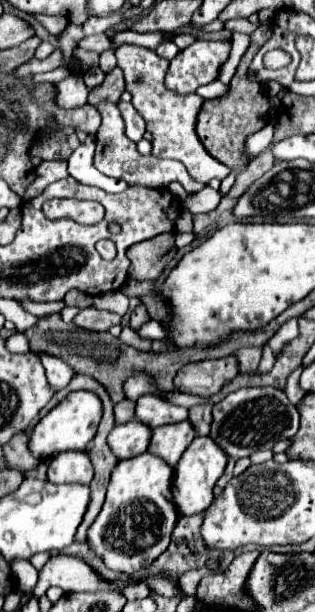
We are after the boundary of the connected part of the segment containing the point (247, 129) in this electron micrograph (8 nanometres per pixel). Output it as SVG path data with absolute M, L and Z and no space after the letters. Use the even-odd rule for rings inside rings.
M258 26L252 34L250 34L250 46L244 52L238 70L230 82L230 92L222 98L214 98L214 100L204 100L204 106L198 114L198 124L196 124L196 132L200 142L204 144L204 148L222 164L226 164L228 168L234 170L242 170L242 166L248 162L242 156L242 144L244 138L256 130L260 130L262 126L266 126L266 118L268 118L268 94L266 90L258 84L258 82L250 82L246 78L248 66L254 58L254 54L260 50L260 46L270 38L270 28L268 26Z

